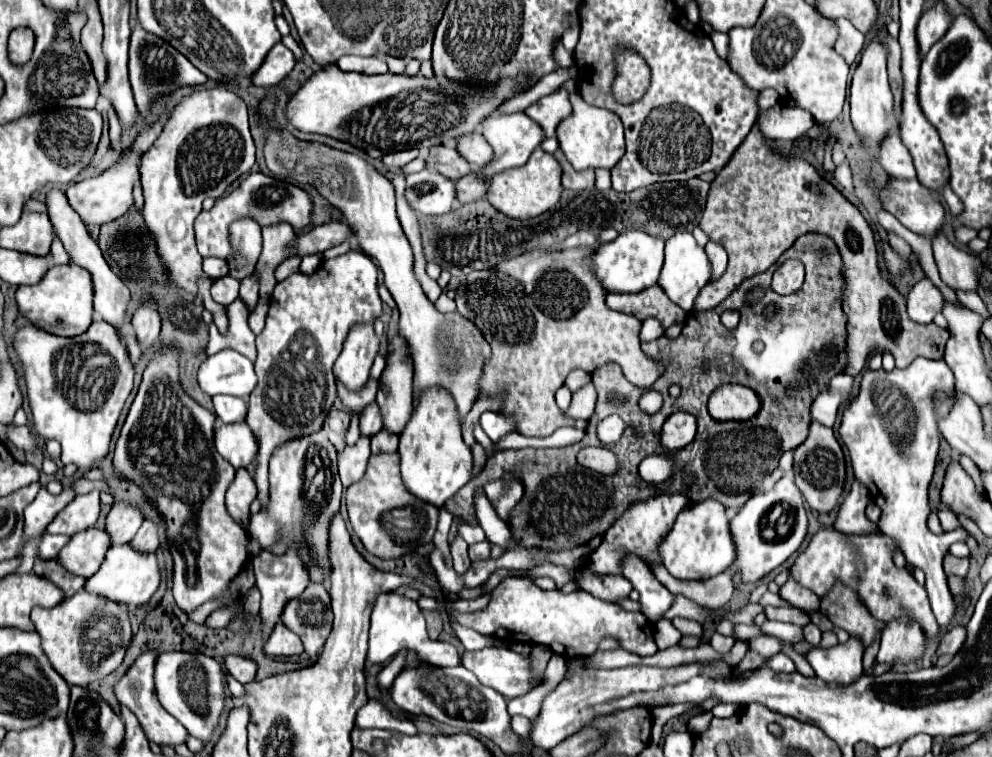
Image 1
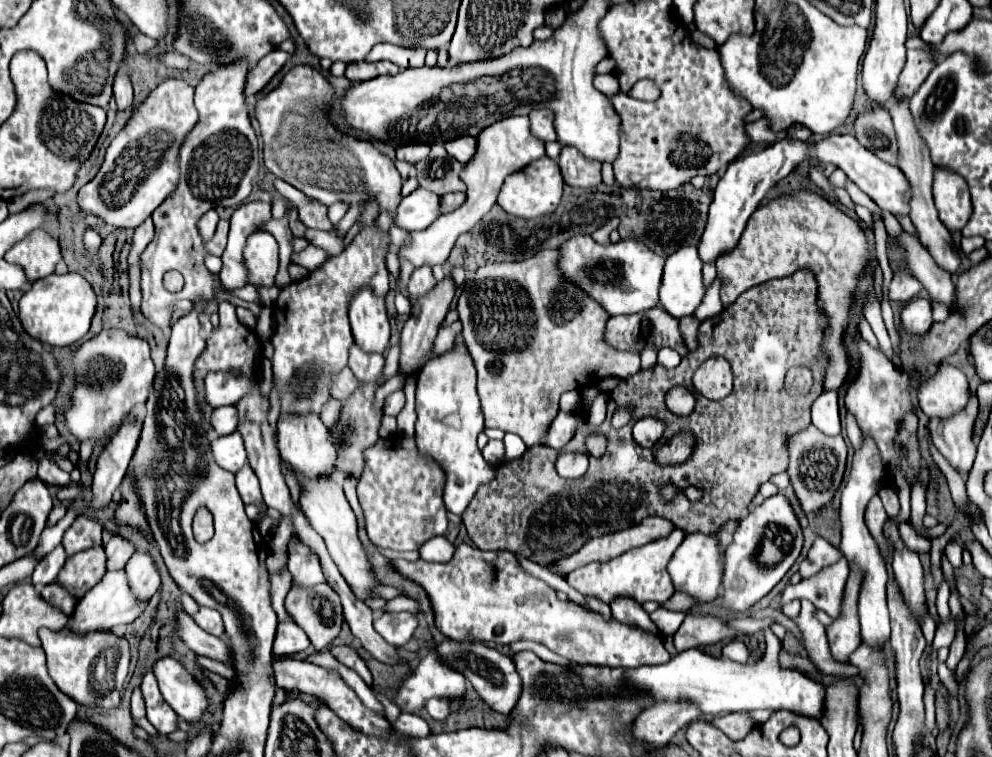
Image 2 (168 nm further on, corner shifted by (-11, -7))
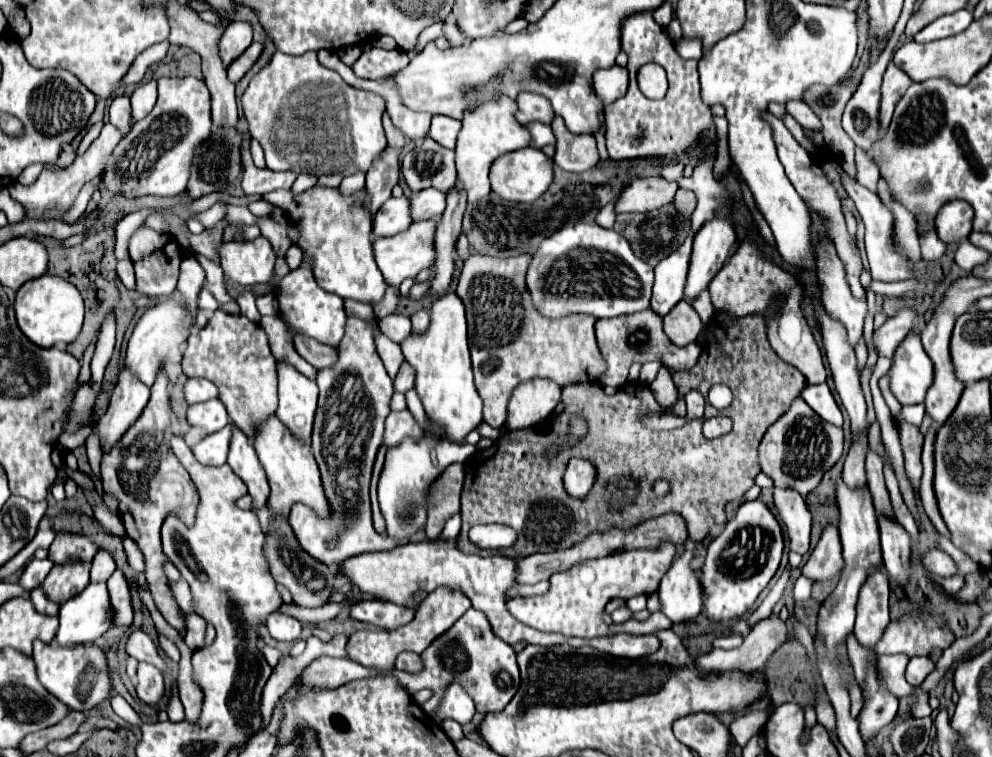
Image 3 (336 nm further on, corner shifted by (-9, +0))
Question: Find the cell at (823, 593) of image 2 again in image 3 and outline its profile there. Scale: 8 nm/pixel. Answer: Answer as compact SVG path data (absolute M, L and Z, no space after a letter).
M827 525L821 533L817 547L811 551L807 563L803 565L803 575L815 581L827 581L843 569L843 553L839 529L835 525Z

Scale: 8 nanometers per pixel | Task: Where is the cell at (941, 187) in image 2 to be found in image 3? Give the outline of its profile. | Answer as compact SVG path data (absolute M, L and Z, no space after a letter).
M949 201L937 215L937 235L943 243L961 243L971 233L973 207L965 201Z

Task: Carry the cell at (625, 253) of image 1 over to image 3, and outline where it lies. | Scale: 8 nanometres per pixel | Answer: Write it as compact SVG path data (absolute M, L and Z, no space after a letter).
M575 223L559 229L557 233L541 241L527 269L527 289L531 293L535 309L541 315L553 319L567 317L569 313L585 313L595 319L637 313L649 309L651 287L653 287L653 267L649 267L645 261L633 255L625 237L621 237L613 229L603 229L595 223Z

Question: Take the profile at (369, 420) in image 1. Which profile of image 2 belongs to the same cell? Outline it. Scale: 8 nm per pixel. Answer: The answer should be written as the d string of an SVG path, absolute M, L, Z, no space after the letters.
M397 390L397 392L393 392L393 394L385 400L383 414L387 414L387 416L397 416L403 406L405 406L405 394L403 394L403 390Z

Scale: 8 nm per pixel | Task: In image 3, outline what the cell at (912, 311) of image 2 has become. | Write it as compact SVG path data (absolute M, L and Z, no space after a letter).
M901 309L885 325L873 331L873 347L879 357L889 357L889 359L893 357L893 351L897 349L897 345L911 331L915 317L917 317L915 309Z

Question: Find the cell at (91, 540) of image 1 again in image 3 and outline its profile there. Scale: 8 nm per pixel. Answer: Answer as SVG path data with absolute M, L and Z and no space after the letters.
M91 563L55 565L43 581L43 589L49 601L59 601L61 605L81 593L89 585L89 569Z

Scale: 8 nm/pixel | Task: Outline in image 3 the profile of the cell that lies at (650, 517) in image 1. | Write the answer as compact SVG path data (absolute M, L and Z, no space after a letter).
M665 543L655 551L647 551L647 549L623 551L623 553L613 553L609 557L591 559L591 561L573 565L569 571L555 573L549 579L547 593L509 599L509 613L513 613L517 621L529 627L535 627L539 631L557 631L557 633L563 633L565 637L591 639L616 633L646 635L663 629L671 629L673 623L661 612L654 612L648 620L643 622L631 618L622 624L613 623L608 627L603 623L601 613L605 605L615 597L627 601L635 595L655 593L661 577L667 573L669 565L673 563L673 557L675 557L675 545Z

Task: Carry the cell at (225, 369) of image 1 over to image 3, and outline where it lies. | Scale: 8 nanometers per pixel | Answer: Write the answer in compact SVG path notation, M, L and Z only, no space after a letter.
M187 379L185 385L183 385L183 395L185 395L185 401L189 405L215 399L217 393L219 393L217 387L211 381L205 381L205 379Z

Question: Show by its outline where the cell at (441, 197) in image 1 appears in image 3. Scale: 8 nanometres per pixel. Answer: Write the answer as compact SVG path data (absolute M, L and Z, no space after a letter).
M391 197L381 205L377 217L373 217L373 235L391 237L405 231L411 225L411 205L409 197Z

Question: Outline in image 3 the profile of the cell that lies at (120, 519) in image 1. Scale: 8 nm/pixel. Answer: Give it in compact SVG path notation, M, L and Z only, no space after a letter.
M99 551L91 563L91 581L107 581L115 571L115 561L107 551Z

